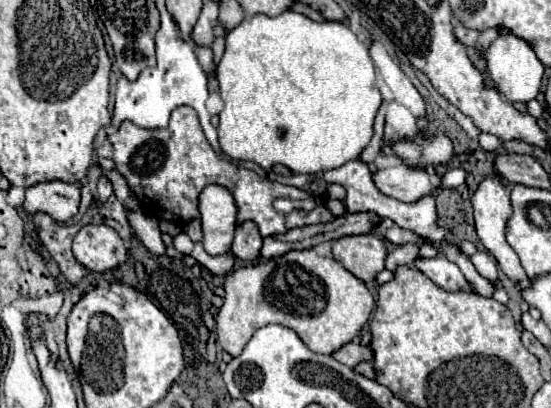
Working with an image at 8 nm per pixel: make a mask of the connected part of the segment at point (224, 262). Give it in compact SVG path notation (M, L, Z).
M200 243L194 245L194 251L192 251L192 257L196 261L200 261L208 271L212 271L214 275L228 275L234 267L234 257L232 253L224 253L224 255L218 255L218 257L210 257L208 253L204 253L204 247Z

